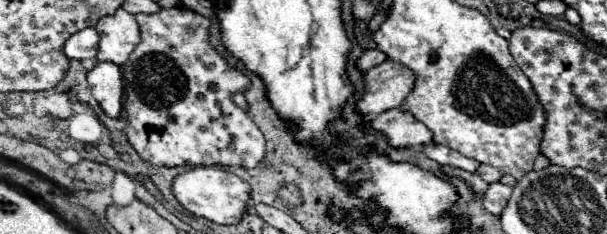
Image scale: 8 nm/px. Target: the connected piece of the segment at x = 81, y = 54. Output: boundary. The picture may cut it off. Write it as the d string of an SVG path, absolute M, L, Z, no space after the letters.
M84 28L76 34L72 34L66 42L64 42L64 54L68 58L76 58L76 60L86 60L86 58L94 58L98 52L98 32L94 28Z

